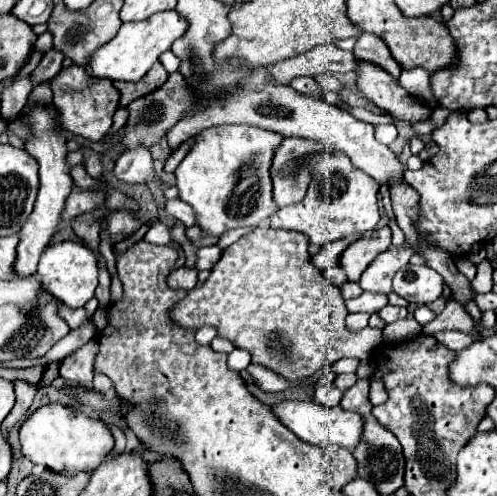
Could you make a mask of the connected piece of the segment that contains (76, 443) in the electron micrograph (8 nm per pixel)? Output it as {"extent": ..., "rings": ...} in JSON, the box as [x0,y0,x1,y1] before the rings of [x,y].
{"extent":[19,403,113,475],"rings":[[[45,403],[35,409],[23,421],[19,439],[23,455],[29,461],[63,475],[75,475],[75,471],[95,471],[113,449],[113,435],[101,419],[91,419],[85,413],[61,403]]]}

